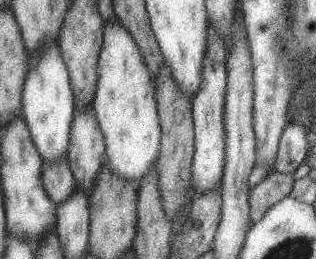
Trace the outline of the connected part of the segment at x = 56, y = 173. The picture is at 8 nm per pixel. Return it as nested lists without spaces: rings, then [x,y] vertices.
[[[65,158],[55,164],[47,164],[45,160],[41,160],[41,184],[47,198],[55,204],[67,200],[77,189]]]

